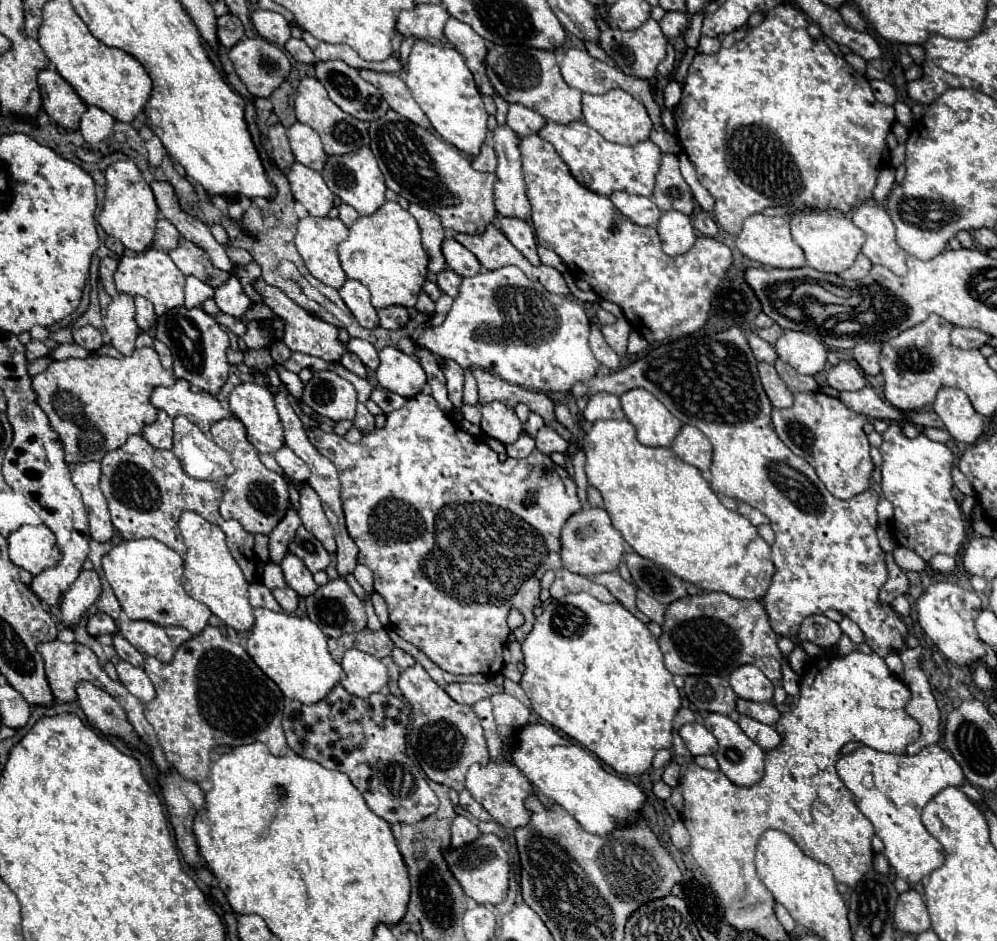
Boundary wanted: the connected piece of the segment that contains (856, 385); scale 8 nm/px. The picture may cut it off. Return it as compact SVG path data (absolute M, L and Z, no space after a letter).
M841 360L837 366L833 366L829 370L827 382L829 382L831 388L835 388L839 392L843 392L843 390L861 390L861 388L867 386L867 380L861 376L861 372L845 360Z

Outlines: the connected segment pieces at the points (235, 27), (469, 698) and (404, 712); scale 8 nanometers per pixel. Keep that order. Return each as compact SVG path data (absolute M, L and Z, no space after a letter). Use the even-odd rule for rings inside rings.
M223 14L221 18L217 18L217 36L221 46L225 46L227 50L231 46L235 46L235 42L239 42L243 38L243 26L241 20L233 14Z
M501 674L497 676L491 676L487 682L483 684L447 684L445 686L445 692L459 704L467 704L467 706L473 706L475 702L483 700L483 698L489 698L493 694L499 694L503 692L501 688L501 682L505 678Z
M339 684L321 702L305 706L297 700L285 700L285 710L283 710L283 730L289 748L307 760L319 762L321 766L327 766L331 770L343 770L343 774L347 774L351 782L359 786L359 792L363 794L367 806L389 824L395 822L415 824L435 814L439 808L439 798L429 788L427 780L423 778L423 772L417 770L411 758L405 754L407 722L409 722L409 708L403 700L395 698L393 694L379 692L379 694L371 694L365 700L347 694L347 690L343 690L343 686Z

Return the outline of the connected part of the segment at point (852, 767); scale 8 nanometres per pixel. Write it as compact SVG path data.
M933 744L923 748L919 754L909 756L885 754L869 746L861 746L837 760L837 772L843 784L853 792L857 808L875 826L875 834L885 844L883 854L899 878L915 884L945 862L943 846L921 822L921 810L935 794L947 786L959 786L963 782L963 770L947 750Z

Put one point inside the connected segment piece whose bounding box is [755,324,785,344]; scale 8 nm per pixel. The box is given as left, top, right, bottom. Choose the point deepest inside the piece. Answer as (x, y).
(770, 335)

